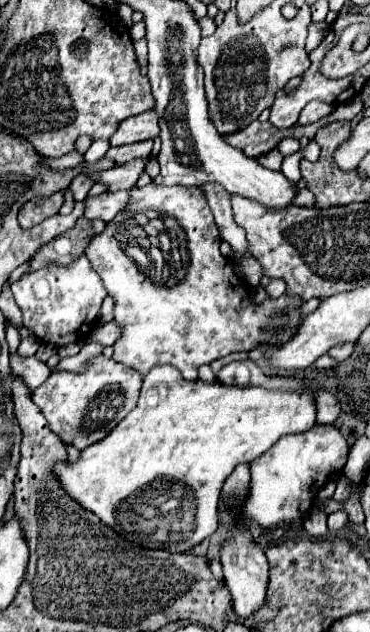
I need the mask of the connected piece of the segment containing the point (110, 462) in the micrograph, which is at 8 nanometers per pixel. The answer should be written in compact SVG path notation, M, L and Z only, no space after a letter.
M173 365L155 367L143 377L137 407L105 439L85 447L77 461L57 461L53 475L75 503L95 513L123 539L149 545L149 549L187 553L215 533L219 525L217 509L221 487L233 469L269 451L283 435L303 433L315 425L315 395L321 383L313 379L301 379L301 383L301 391L272 391L225 385L221 381L187 381Z

